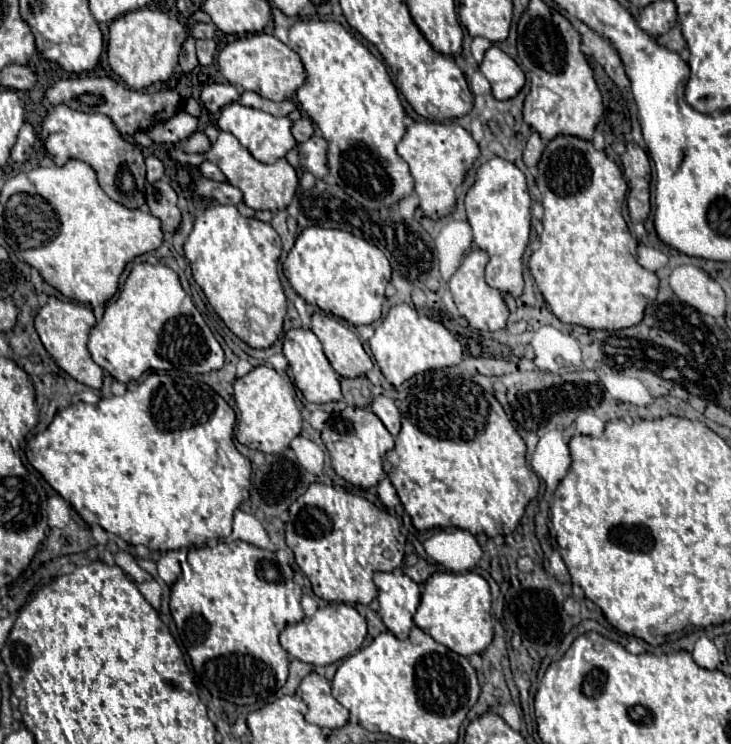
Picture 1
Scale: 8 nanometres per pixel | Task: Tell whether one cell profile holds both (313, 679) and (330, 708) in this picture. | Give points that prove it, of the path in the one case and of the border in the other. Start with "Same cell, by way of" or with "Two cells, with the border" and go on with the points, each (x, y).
Same cell, by way of (320, 703)

